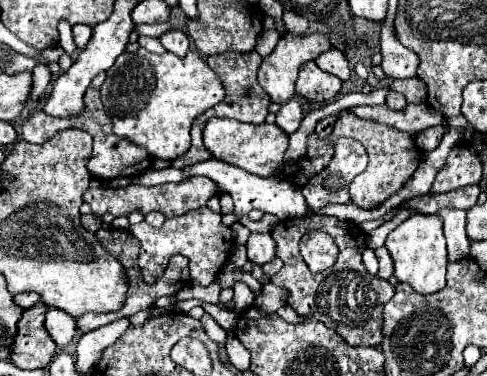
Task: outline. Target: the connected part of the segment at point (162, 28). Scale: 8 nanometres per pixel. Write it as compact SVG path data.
M161 23L161 25L137 25L135 27L139 35L151 35L151 37L161 37L165 31L171 29L169 23Z

